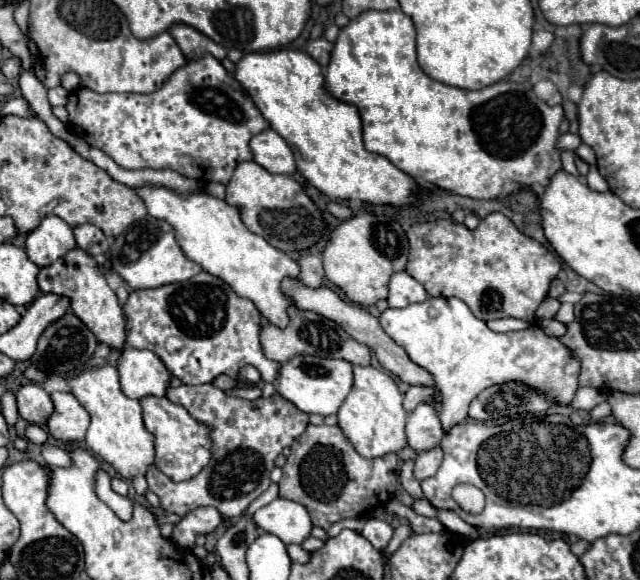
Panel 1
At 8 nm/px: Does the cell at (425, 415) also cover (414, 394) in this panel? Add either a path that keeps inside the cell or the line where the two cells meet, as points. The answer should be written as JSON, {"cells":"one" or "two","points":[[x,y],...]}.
{"cells":"two","points":[[408,414],[423,401],[434,402],[438,412]]}

